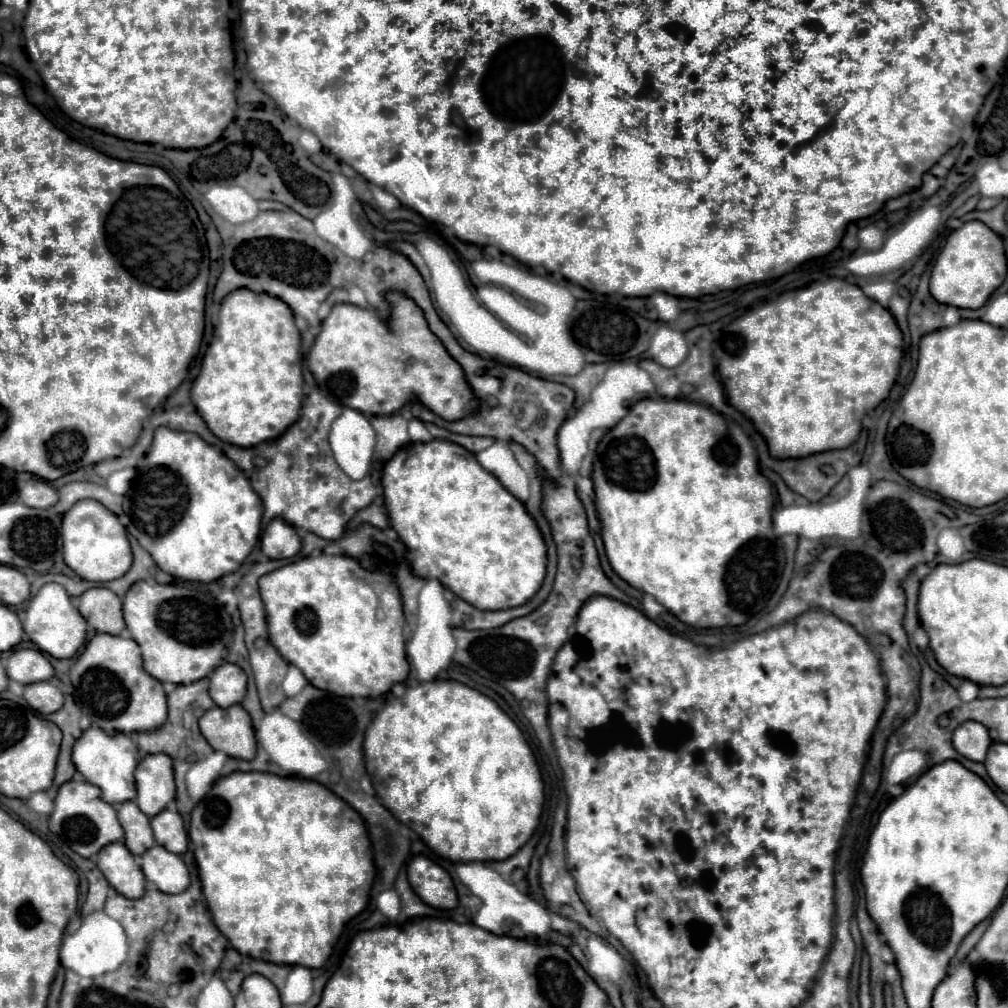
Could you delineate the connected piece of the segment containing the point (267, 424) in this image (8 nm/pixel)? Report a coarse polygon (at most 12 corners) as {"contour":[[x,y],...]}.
{"contour":[[223,298],[191,388],[223,442],[281,436],[303,400],[281,298]]}

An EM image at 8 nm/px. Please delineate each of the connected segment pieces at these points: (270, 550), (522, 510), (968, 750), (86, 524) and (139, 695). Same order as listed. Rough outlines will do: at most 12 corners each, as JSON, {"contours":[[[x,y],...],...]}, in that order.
{"contours":[[[271,520],[261,538],[263,554],[291,558],[301,548],[295,528]],[[473,452],[383,468],[413,572],[479,610],[547,574],[537,522]],[[963,722],[953,746],[969,760],[983,762],[991,744],[979,722]],[[99,502],[65,512],[65,564],[109,582],[131,568],[127,532]],[[95,634],[71,668],[77,706],[107,734],[167,722],[133,638]]]}

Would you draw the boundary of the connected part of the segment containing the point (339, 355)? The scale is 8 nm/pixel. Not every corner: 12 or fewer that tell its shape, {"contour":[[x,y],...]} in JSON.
{"contour":[[413,298],[335,304],[307,364],[373,416],[409,400],[449,422],[481,404]]}

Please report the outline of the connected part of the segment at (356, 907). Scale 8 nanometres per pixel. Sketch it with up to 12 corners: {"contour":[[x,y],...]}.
{"contour":[[223,776],[193,808],[235,950],[321,968],[377,874],[315,780]]}

